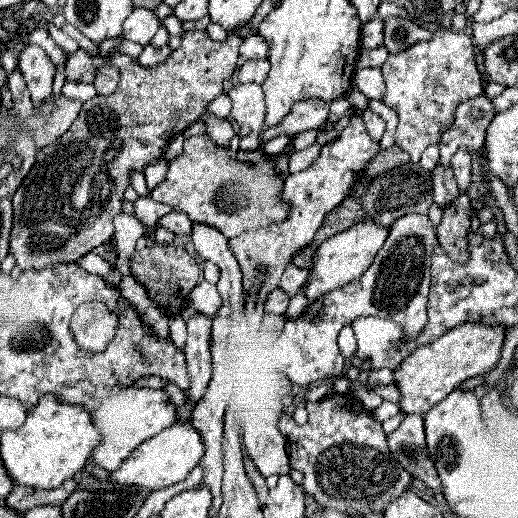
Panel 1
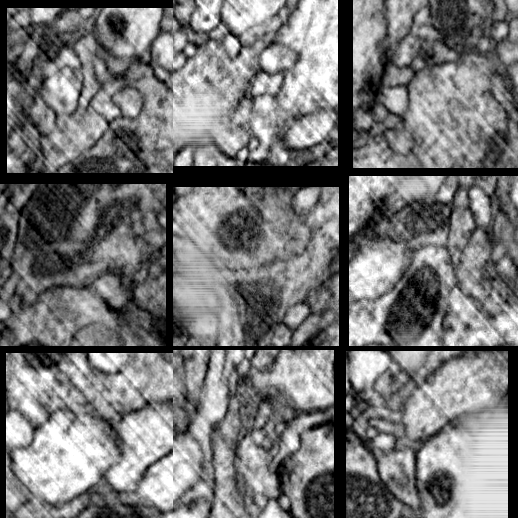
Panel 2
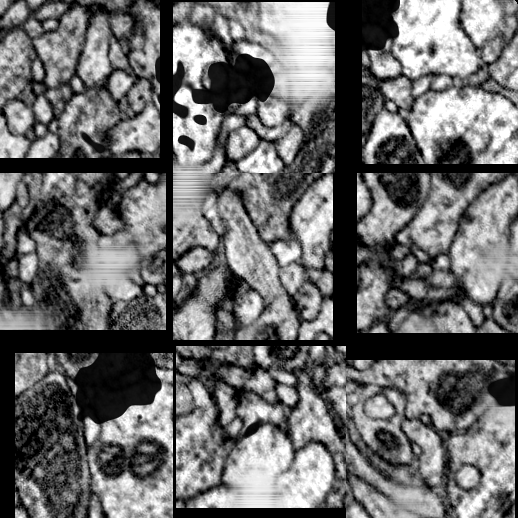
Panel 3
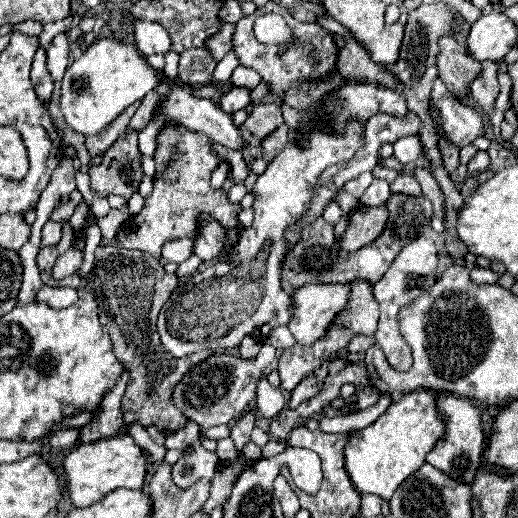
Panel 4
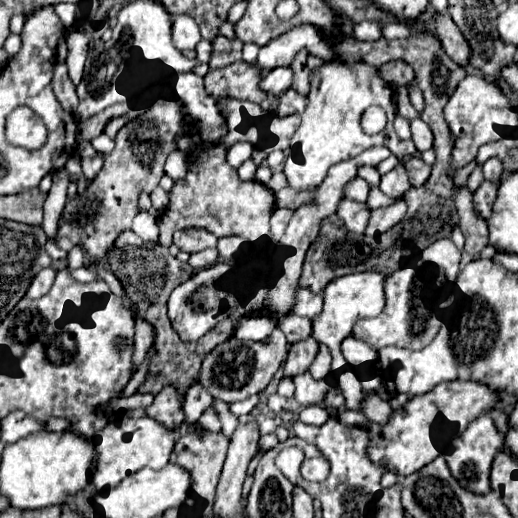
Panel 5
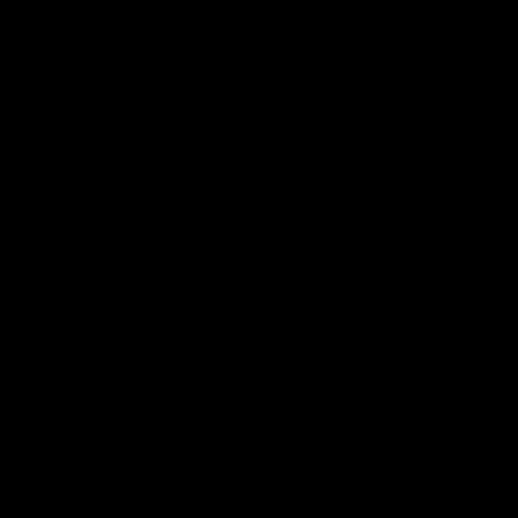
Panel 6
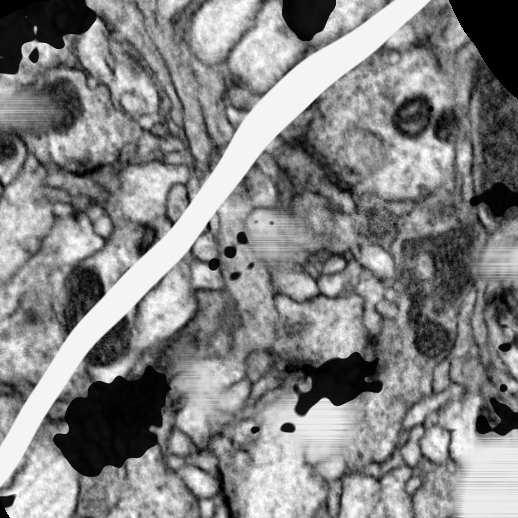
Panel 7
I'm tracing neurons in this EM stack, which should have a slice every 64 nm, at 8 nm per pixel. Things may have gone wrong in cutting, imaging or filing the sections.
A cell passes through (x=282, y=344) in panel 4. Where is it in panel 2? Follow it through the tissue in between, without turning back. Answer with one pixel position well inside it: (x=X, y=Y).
(x=283, y=336)

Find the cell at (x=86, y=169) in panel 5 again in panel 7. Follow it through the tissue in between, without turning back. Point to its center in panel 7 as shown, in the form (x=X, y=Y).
(x=465, y=308)

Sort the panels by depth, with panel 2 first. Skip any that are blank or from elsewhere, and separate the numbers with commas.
2, 1, 7, 3, 5, 4

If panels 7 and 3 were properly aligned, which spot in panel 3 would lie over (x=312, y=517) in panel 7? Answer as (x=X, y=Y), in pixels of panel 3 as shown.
(x=132, y=26)

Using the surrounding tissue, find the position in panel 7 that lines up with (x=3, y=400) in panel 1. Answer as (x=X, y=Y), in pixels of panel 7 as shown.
(x=410, y=45)

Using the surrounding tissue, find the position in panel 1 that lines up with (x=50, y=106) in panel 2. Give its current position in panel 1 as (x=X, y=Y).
(x=24, y=88)

